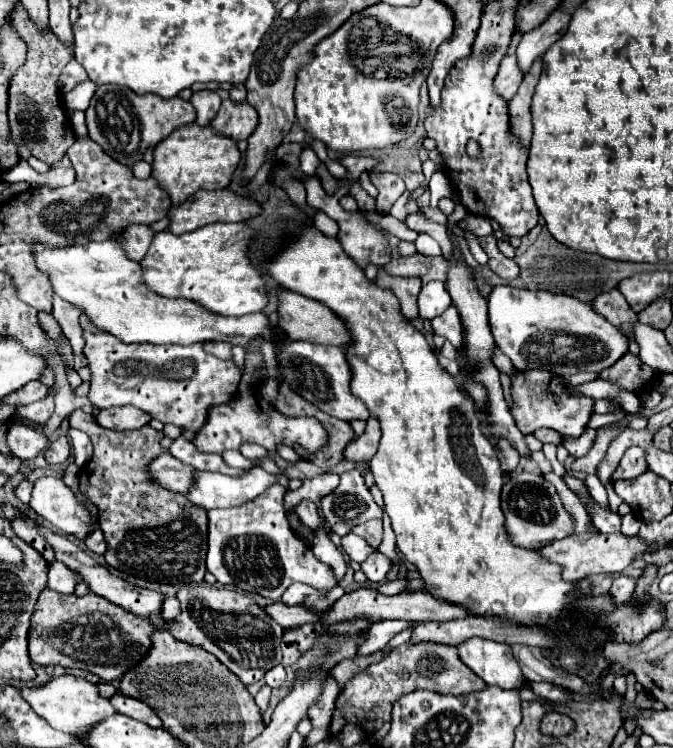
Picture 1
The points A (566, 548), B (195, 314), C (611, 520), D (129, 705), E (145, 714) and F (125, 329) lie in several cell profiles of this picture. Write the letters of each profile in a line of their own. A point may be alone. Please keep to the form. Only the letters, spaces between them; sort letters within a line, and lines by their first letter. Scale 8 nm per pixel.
A
B F
C
D E

